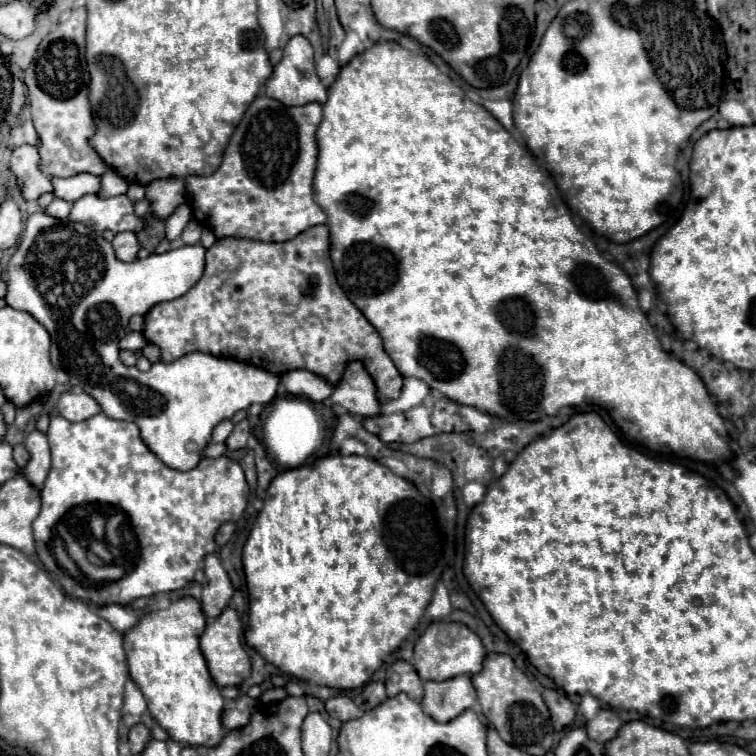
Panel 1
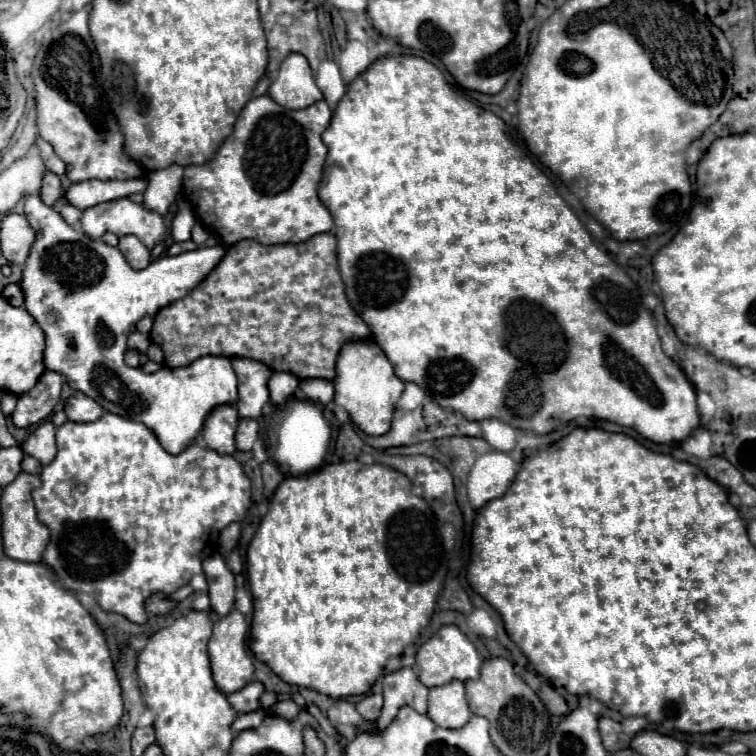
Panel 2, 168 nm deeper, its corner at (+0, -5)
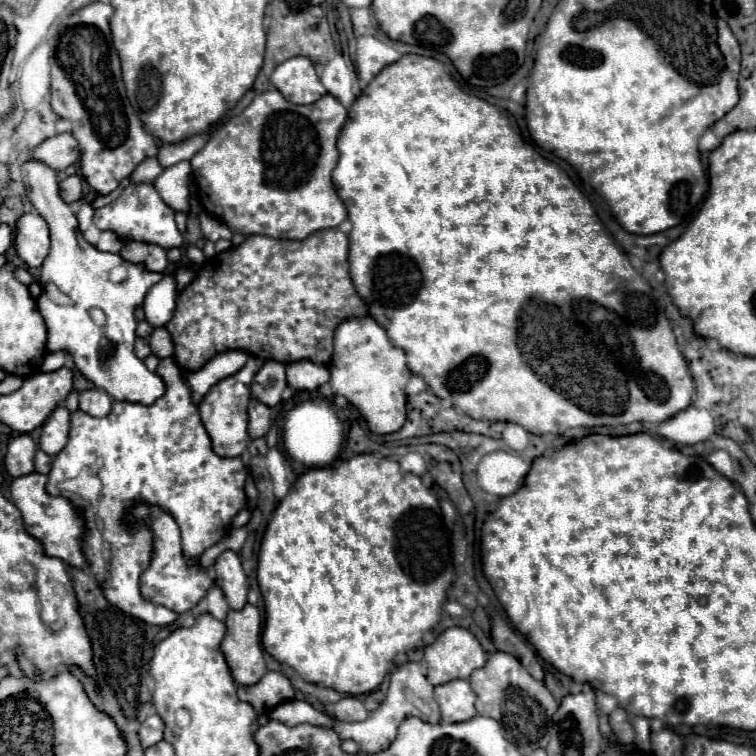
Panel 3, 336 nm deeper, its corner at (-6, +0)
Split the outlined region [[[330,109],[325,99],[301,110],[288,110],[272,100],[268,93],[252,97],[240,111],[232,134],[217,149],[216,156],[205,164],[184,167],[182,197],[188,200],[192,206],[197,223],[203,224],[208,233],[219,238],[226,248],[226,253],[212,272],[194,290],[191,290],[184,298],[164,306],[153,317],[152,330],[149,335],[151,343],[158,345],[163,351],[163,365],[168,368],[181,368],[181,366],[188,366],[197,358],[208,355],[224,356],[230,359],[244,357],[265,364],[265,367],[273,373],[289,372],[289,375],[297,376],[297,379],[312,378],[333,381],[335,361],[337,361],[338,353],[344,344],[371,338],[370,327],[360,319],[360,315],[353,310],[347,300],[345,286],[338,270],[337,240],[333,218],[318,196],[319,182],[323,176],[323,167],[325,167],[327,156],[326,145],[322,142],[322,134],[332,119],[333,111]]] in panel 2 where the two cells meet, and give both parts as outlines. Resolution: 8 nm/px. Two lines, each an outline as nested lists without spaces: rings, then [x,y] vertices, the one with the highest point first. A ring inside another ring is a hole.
[[[268,93],[252,97],[240,111],[232,134],[217,149],[216,156],[205,164],[184,167],[181,193],[192,206],[197,223],[219,238],[225,248],[247,239],[264,245],[299,244],[316,234],[334,231],[333,218],[318,196],[327,156],[322,134],[332,119],[330,109],[325,99],[301,110],[288,110]]]
[[[334,231],[324,232],[323,234],[316,234],[299,244],[278,244],[278,245],[264,245],[254,240],[240,240],[236,244],[226,248],[223,258],[220,259],[218,265],[194,288],[191,292],[175,300],[160,309],[153,317],[152,330],[149,333],[151,343],[158,345],[163,351],[163,365],[168,368],[181,368],[181,366],[188,366],[197,358],[202,356],[214,355],[224,356],[227,358],[244,357],[256,360],[265,364],[269,371],[274,372],[289,372],[289,375],[297,376],[297,379],[323,379],[334,380],[335,377],[335,361],[337,361],[338,353],[344,344],[359,340],[367,340],[371,338],[371,330],[364,320],[360,319],[360,315],[353,310],[345,293],[345,286],[342,283],[341,276],[338,270],[337,262],[337,240]]]

